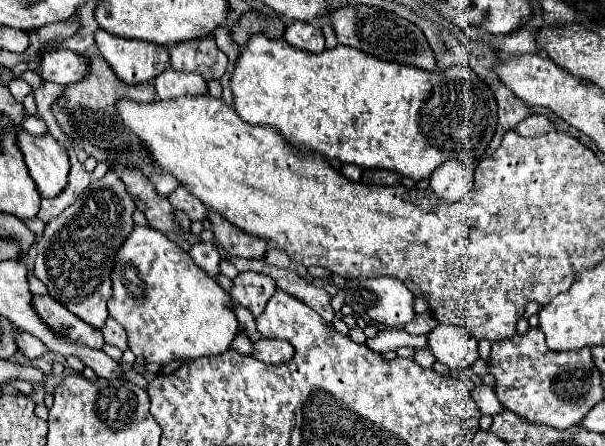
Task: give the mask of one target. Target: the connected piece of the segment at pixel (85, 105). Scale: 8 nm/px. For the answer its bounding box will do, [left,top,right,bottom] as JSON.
[54,56,156,172]

